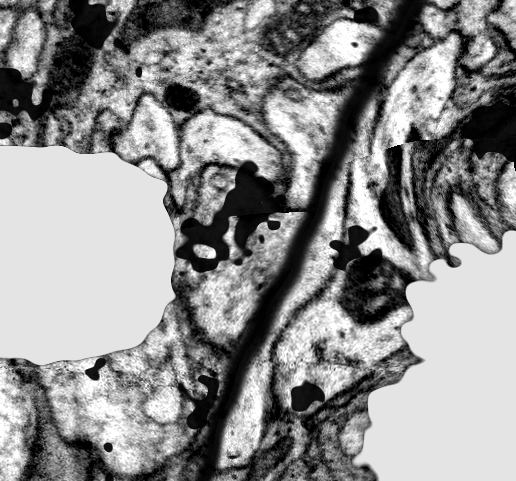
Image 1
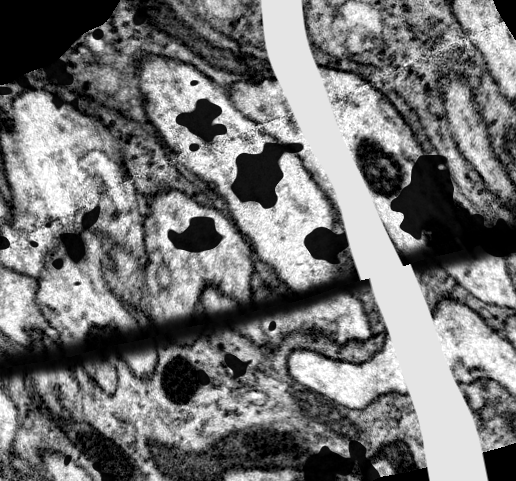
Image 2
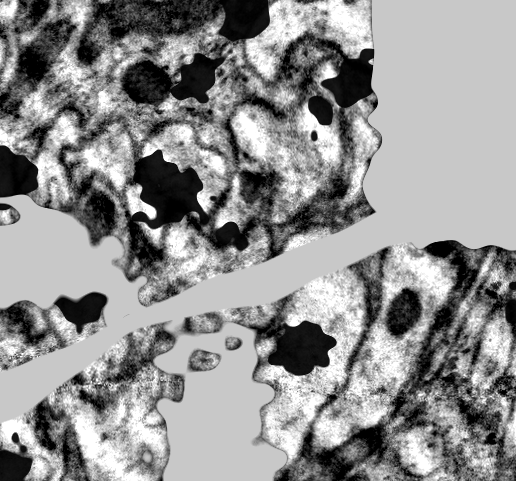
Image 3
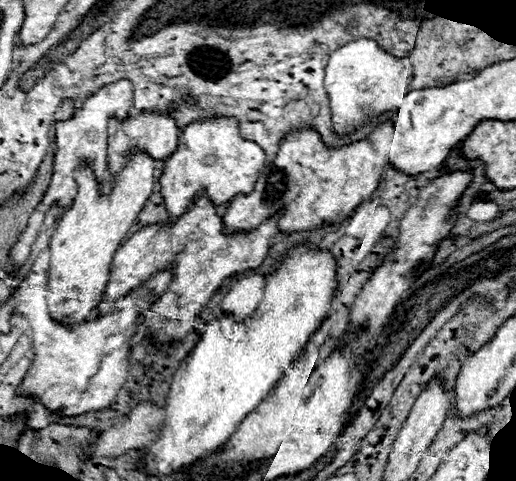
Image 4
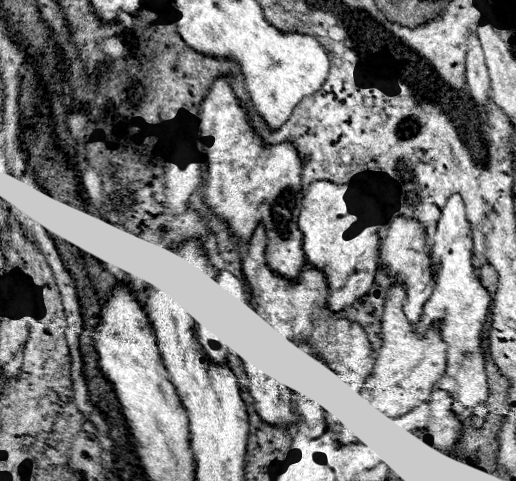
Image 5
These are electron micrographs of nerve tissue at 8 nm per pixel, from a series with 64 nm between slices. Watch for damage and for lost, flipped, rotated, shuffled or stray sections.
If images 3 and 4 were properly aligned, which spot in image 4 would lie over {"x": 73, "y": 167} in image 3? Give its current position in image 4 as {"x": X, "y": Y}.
{"x": 115, "y": 122}

